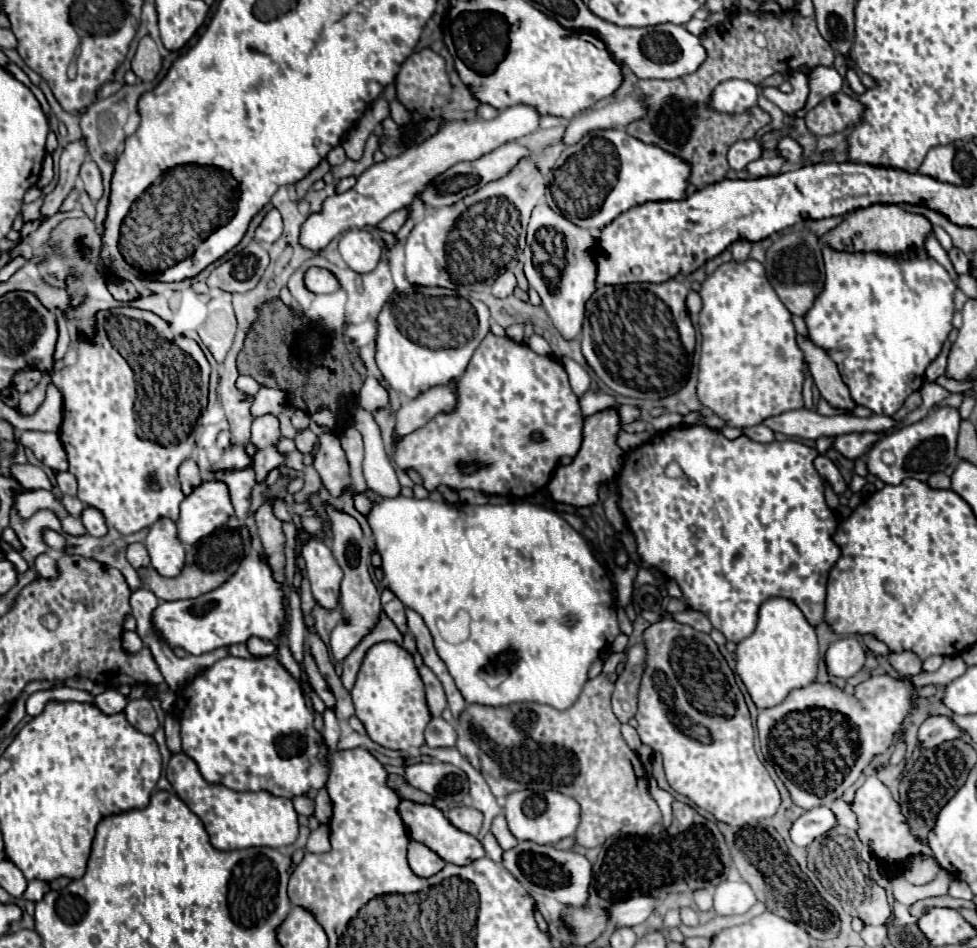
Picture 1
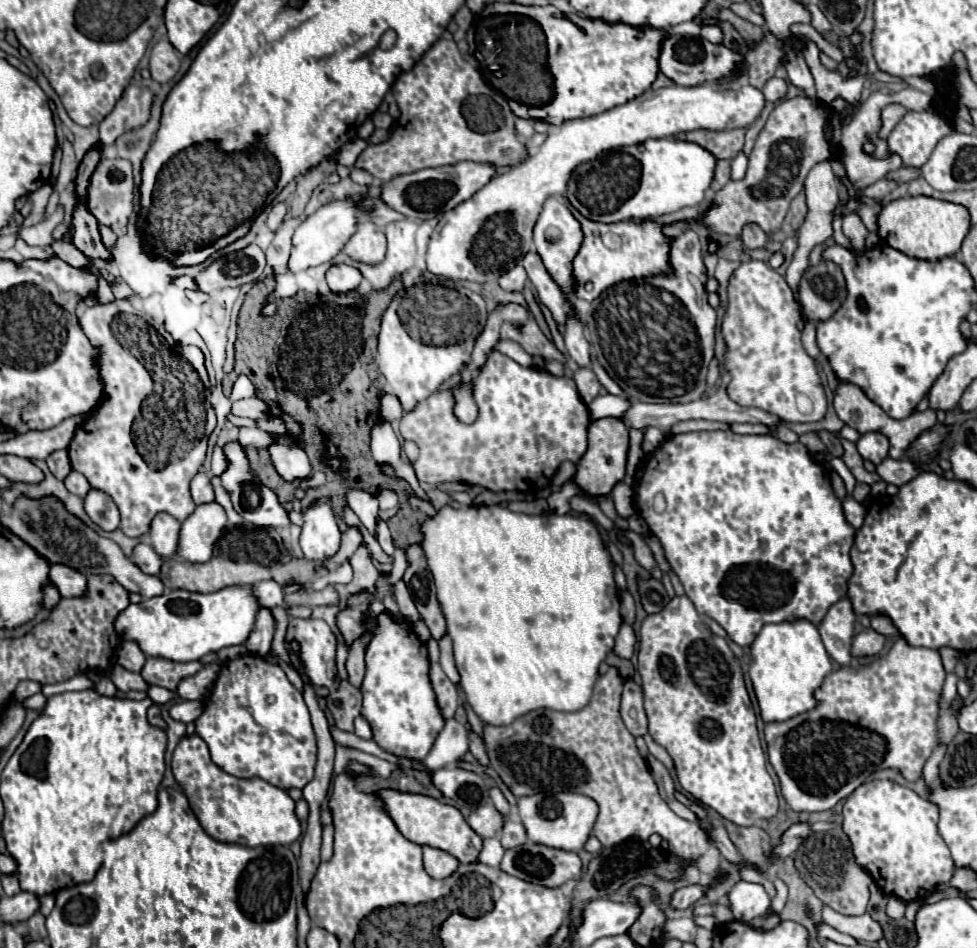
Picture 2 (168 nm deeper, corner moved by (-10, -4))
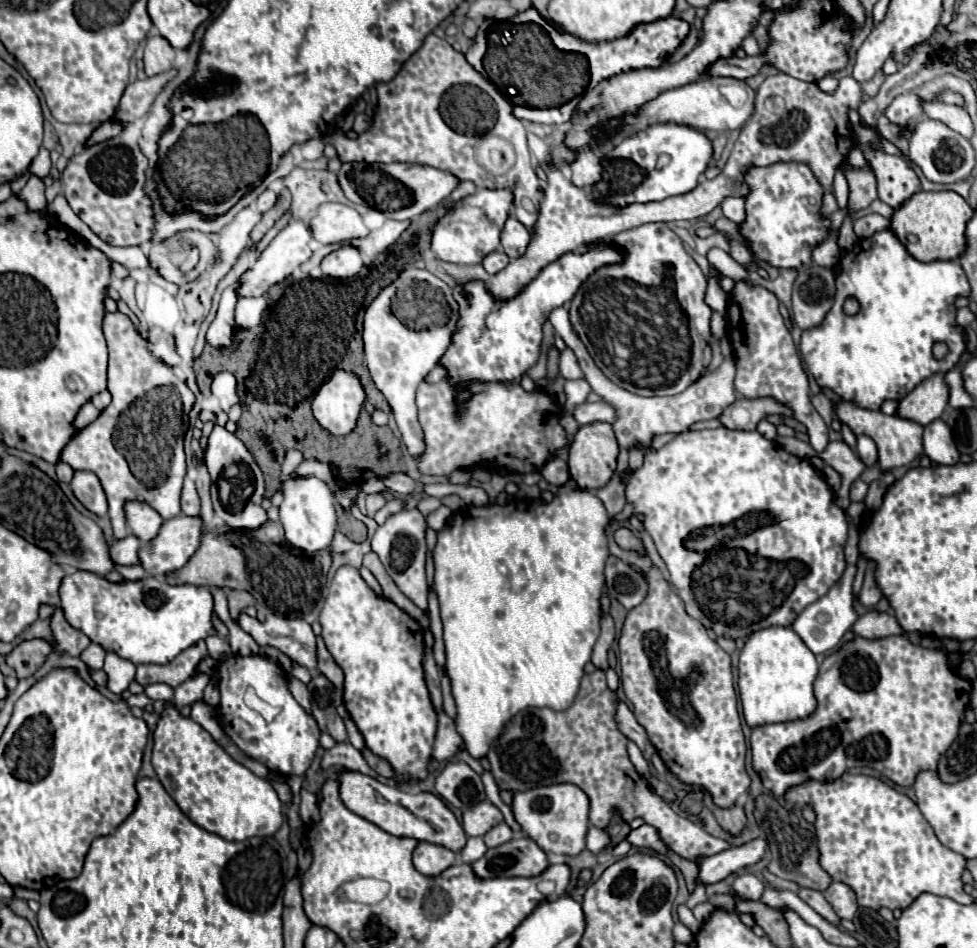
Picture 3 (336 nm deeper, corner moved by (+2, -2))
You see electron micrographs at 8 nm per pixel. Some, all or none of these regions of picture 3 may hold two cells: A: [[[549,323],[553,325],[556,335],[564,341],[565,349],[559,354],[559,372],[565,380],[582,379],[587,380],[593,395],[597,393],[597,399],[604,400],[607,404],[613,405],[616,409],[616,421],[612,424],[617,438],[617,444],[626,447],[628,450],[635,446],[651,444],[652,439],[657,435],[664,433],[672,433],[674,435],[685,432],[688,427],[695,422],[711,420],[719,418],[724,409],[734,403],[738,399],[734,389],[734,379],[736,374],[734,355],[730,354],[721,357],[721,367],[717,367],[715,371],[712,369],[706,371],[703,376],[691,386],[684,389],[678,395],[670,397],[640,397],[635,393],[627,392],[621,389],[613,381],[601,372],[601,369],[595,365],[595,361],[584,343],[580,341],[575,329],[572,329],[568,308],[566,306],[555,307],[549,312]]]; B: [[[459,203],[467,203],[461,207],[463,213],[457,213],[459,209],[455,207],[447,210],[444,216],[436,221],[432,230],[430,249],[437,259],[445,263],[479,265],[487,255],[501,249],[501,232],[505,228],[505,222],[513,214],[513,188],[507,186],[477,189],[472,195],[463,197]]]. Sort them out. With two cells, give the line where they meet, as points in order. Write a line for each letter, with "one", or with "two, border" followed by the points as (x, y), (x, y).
A: two, border (567, 347), (572, 350), (584, 377)
B: one

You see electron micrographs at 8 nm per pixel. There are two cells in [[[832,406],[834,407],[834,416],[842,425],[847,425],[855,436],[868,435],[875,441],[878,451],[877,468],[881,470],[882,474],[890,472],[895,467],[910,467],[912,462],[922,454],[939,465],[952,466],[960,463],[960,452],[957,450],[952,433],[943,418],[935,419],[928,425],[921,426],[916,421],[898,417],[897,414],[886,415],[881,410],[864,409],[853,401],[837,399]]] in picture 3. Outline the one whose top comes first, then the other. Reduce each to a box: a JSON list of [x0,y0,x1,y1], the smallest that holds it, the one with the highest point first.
[[832,399,924,474],[923,418,960,466]]

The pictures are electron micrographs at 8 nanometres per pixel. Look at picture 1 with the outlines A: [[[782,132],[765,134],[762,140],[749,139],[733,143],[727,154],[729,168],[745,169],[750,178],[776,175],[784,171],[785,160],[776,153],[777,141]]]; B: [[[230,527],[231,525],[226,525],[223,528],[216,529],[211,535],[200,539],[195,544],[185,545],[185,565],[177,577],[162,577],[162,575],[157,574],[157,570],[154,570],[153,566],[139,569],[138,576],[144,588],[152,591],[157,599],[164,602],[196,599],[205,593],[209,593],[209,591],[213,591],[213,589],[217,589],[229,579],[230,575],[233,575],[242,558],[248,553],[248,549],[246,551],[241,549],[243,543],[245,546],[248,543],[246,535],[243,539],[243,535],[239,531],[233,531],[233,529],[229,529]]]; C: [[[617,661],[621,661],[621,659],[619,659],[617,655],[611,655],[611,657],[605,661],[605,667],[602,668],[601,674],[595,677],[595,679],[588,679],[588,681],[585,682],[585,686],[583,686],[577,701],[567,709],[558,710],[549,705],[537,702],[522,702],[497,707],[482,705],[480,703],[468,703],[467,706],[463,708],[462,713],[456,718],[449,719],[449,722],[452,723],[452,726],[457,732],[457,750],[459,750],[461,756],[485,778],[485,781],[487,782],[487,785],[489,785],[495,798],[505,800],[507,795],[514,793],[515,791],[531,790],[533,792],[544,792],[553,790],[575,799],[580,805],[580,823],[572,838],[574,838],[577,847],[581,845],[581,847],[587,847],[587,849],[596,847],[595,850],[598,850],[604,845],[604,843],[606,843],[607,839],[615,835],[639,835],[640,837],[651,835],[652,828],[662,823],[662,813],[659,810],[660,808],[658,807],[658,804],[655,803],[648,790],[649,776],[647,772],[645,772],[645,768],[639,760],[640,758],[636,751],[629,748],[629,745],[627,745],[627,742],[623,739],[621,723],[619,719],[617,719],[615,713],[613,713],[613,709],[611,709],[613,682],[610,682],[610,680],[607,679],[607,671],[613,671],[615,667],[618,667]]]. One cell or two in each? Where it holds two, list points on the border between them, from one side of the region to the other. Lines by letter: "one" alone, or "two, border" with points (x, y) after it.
A: two, border (762, 140), (762, 155), (756, 161), (752, 161), (746, 169)
B: one
C: one

